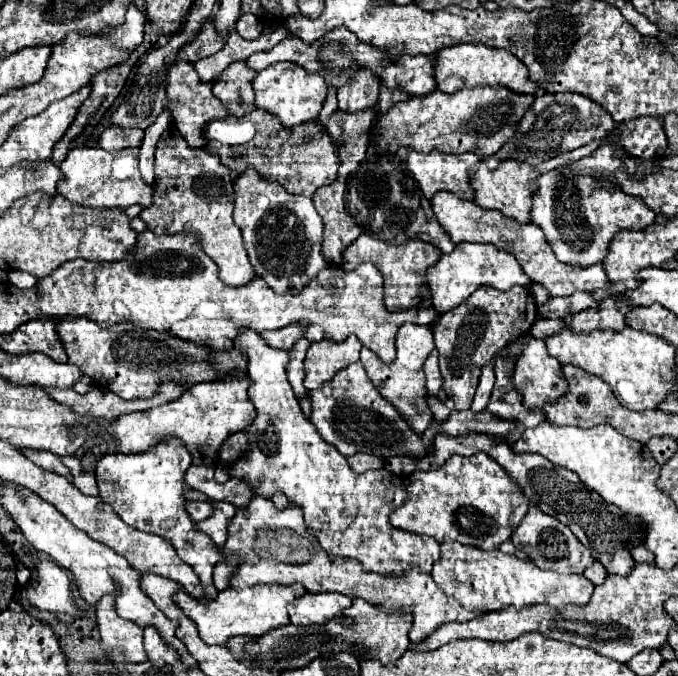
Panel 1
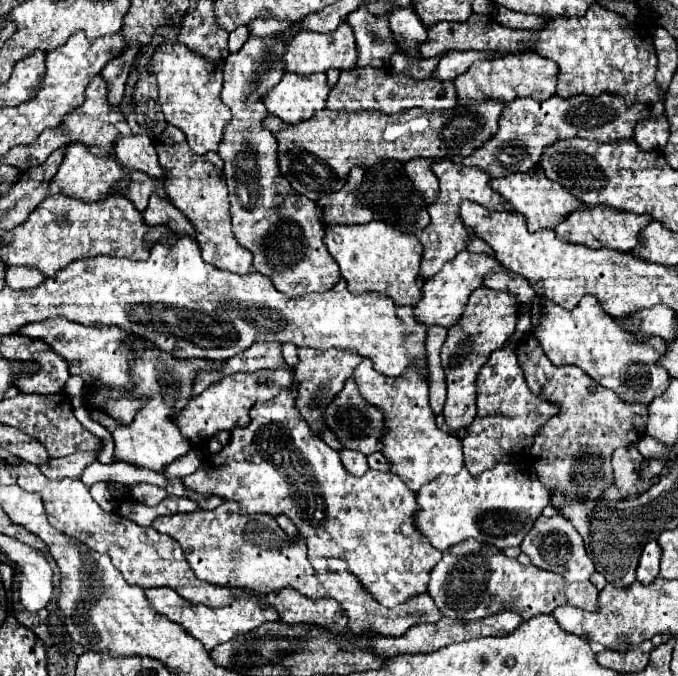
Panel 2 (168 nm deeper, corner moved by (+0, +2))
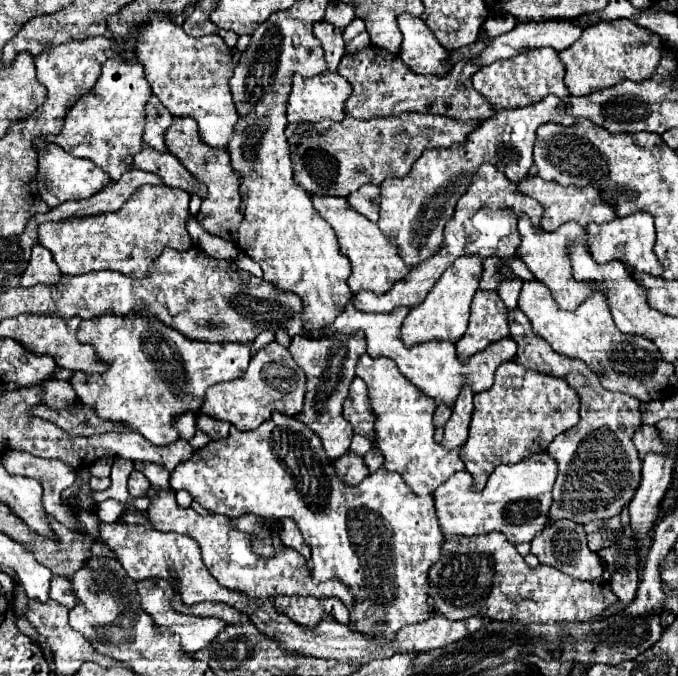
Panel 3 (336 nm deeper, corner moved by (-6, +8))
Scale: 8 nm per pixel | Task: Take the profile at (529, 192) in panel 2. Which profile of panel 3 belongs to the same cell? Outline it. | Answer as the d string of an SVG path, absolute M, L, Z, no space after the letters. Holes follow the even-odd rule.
M528 174L524 176L520 182L518 182L518 192L522 194L528 194L532 198L536 198L542 208L544 208L544 214L542 214L542 220L540 220L540 226L542 230L556 230L560 224L564 222L578 222L580 226L588 226L590 222L596 222L596 224L604 224L612 218L616 218L612 206L600 196L600 192L596 192L596 188L576 188L576 186L560 186L556 184L554 180L546 182L542 180L538 174Z

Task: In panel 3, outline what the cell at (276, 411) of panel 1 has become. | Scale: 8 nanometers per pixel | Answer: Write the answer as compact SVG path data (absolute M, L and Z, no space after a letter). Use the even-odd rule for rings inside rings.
M272 412L272 418L262 422L258 428L254 430L240 430L236 426L230 428L230 434L228 438L224 440L216 440L216 442L210 442L206 444L204 448L196 450L196 456L192 456L192 460L176 466L176 472L170 474L170 486L174 490L186 490L190 492L190 496L196 500L196 502L204 502L204 506L214 512L214 514L226 514L230 518L238 518L238 516L244 516L244 514L254 514L254 516L262 516L262 518L274 518L274 520L280 520L280 518L292 518L296 520L306 544L312 548L312 576L314 580L328 580L328 578L338 578L340 582L348 584L352 588L352 592L356 592L356 608L354 608L354 614L356 614L356 620L358 624L350 624L352 630L358 630L358 632L364 632L364 634L372 634L374 636L374 624L382 624L380 626L380 634L382 636L394 636L394 632L398 632L402 626L406 624L416 624L420 620L426 620L430 616L428 612L428 604L426 604L426 598L428 598L428 590L430 590L430 584L428 584L428 570L440 560L440 554L442 554L442 544L444 544L444 536L440 536L440 528L438 528L438 520L436 520L436 512L434 512L434 500L432 496L426 496L426 498L420 498L416 496L408 484L402 480L400 474L396 472L388 472L386 468L380 468L376 472L372 472L368 478L364 478L360 484L356 486L348 486L342 482L342 478L336 474L334 470L334 462L326 456L326 450L320 442L320 438L300 420L296 420L294 416L286 416L286 414L280 414L280 412Z

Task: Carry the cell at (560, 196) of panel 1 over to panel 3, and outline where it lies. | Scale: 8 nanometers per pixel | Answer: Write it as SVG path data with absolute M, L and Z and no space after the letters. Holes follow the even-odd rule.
M636 212L624 218L614 218L606 224L590 224L586 228L588 238L588 246L590 246L590 254L596 262L610 262L610 260L622 260L628 262L630 266L634 266L640 272L646 274L660 274L660 264L654 256L654 242L656 242L656 234L654 234L654 218L648 212Z

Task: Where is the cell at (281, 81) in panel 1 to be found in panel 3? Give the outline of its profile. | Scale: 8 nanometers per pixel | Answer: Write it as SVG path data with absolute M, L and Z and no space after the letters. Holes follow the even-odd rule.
M322 72L312 78L302 78L300 74L292 76L292 92L288 96L286 114L288 122L318 122L322 118L328 120L342 120L344 114L344 100L350 96L350 84L336 72Z

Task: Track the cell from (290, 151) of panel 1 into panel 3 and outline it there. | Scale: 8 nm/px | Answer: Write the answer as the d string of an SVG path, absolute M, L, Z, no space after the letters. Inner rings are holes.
M408 112L402 116L376 116L370 120L356 120L352 116L346 116L342 122L322 120L322 122L288 124L286 126L286 138L288 138L290 148L292 148L292 164L294 164L294 176L296 176L294 182L310 194L348 196L366 182L380 184L388 176L406 176L410 172L410 166L414 164L414 160L426 148L464 144L468 134L472 130L476 130L478 124L480 124L478 120L460 122L460 120L454 120L448 116L420 114L420 112Z

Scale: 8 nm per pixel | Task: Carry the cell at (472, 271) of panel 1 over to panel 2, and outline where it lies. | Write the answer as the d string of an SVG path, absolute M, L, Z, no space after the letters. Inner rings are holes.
M468 250L460 252L454 260L444 264L444 268L436 276L432 276L430 280L424 282L422 298L414 306L414 314L416 314L414 318L426 326L450 328L462 316L462 310L466 308L468 296L474 292L474 288L482 286L482 280L490 270L500 270L500 268L502 268L502 264L486 254L474 254Z

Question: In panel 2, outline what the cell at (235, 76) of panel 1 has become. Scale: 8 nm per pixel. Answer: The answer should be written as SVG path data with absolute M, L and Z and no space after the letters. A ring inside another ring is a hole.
M250 36L236 54L230 54L226 58L222 102L230 108L232 120L224 128L224 138L216 152L224 160L224 178L232 204L230 208L232 226L238 242L252 252L256 272L270 278L276 290L280 290L288 298L294 298L294 296L304 296L308 292L326 292L330 290L330 286L338 284L342 276L336 260L330 256L324 244L324 224L320 224L316 202L298 196L298 192L294 192L294 188L280 174L278 152L276 152L278 142L270 130L262 128L262 120L268 116L262 98L266 96L266 90L272 90L272 86L276 86L282 74L286 72L286 68L282 66L282 50L286 50L286 42L280 40L278 36L270 36L270 38Z

